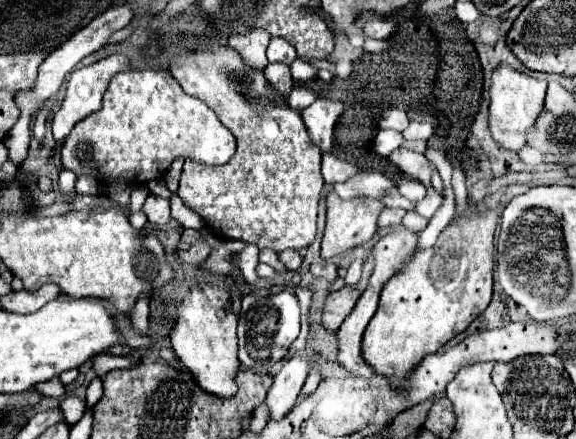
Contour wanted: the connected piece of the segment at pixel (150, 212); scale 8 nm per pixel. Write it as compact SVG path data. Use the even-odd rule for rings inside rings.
M149 195L145 205L143 205L143 213L147 215L151 225L159 225L159 227L167 225L169 219L171 219L171 215L169 215L169 199Z

